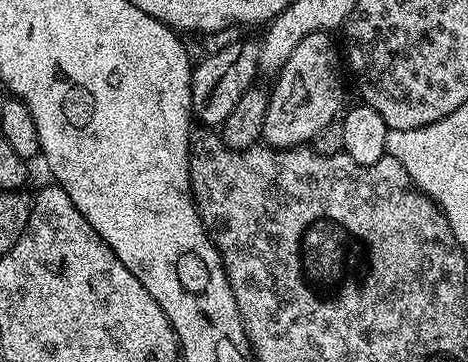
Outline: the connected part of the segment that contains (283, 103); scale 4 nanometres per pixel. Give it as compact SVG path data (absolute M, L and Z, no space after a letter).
M329 32L304 37L275 78L275 85L268 93L268 109L262 126L262 139L267 146L288 148L307 144L320 129L335 122L341 114L344 97L344 83L340 73L342 57L331 38L333 36Z

